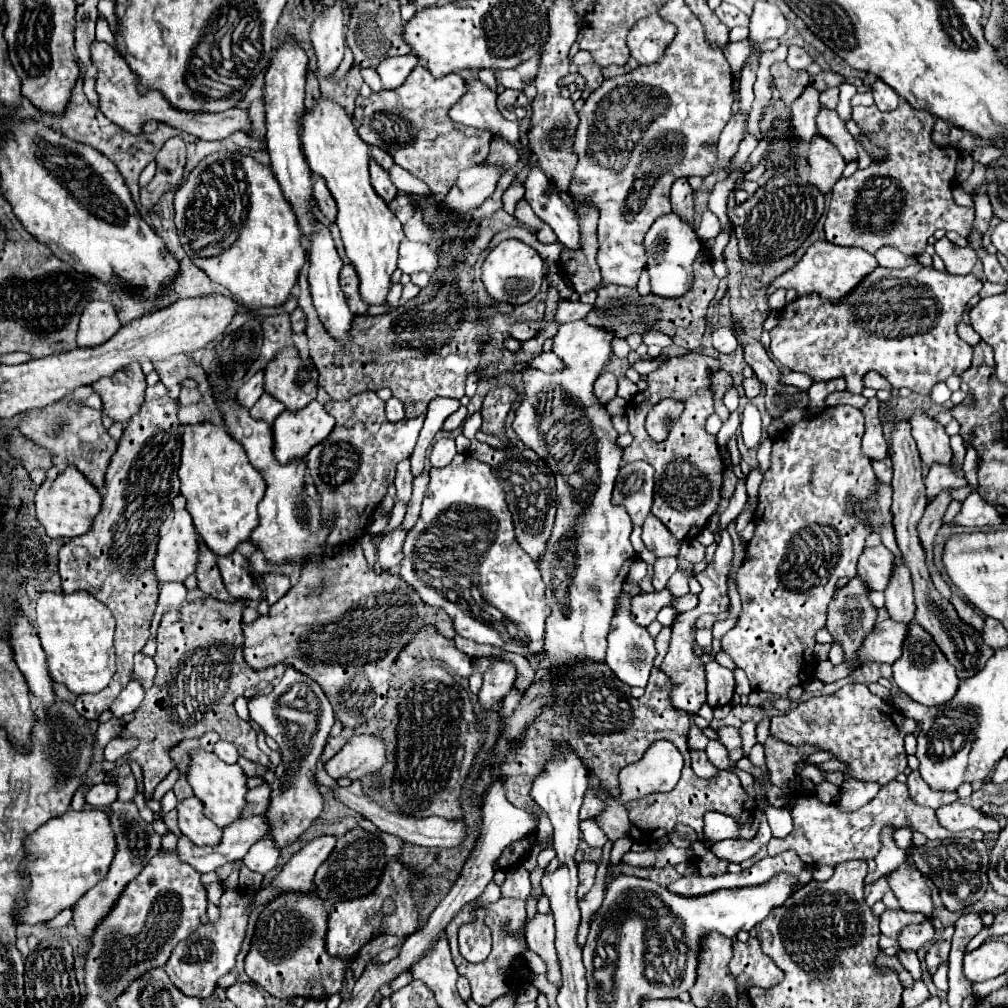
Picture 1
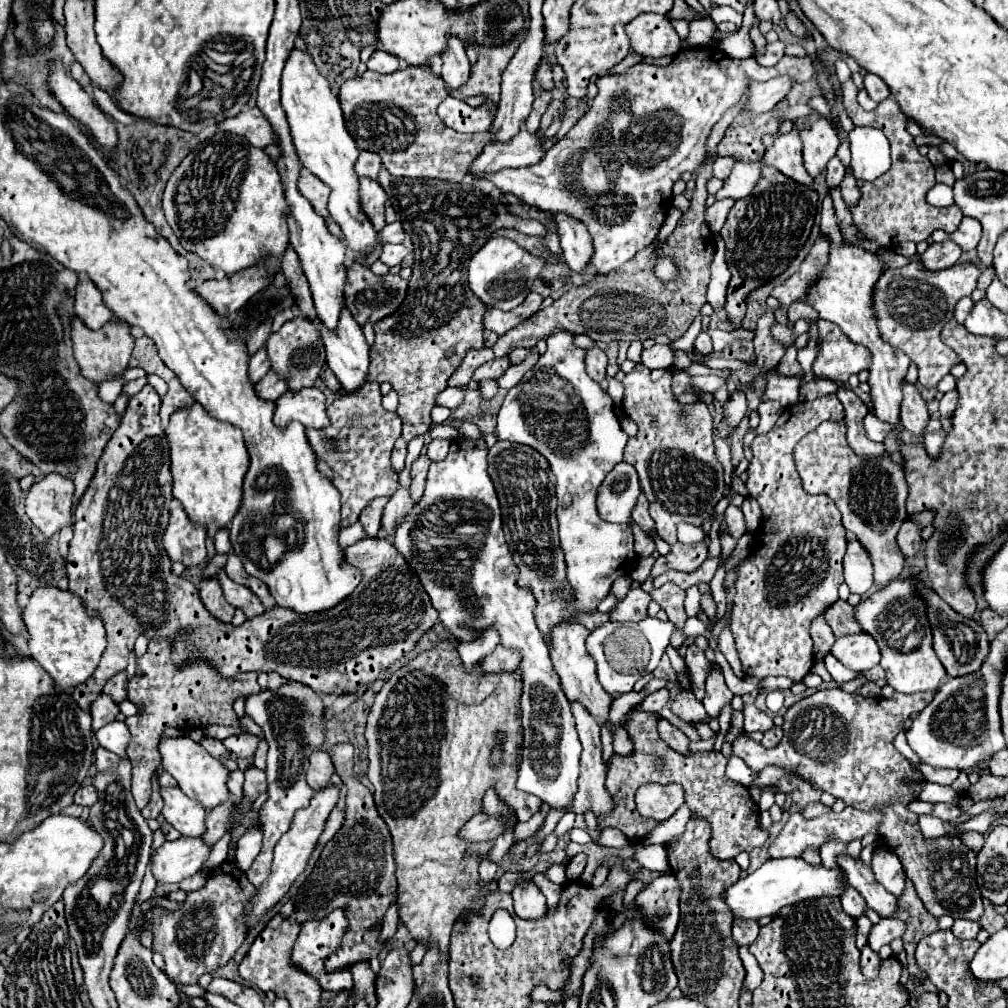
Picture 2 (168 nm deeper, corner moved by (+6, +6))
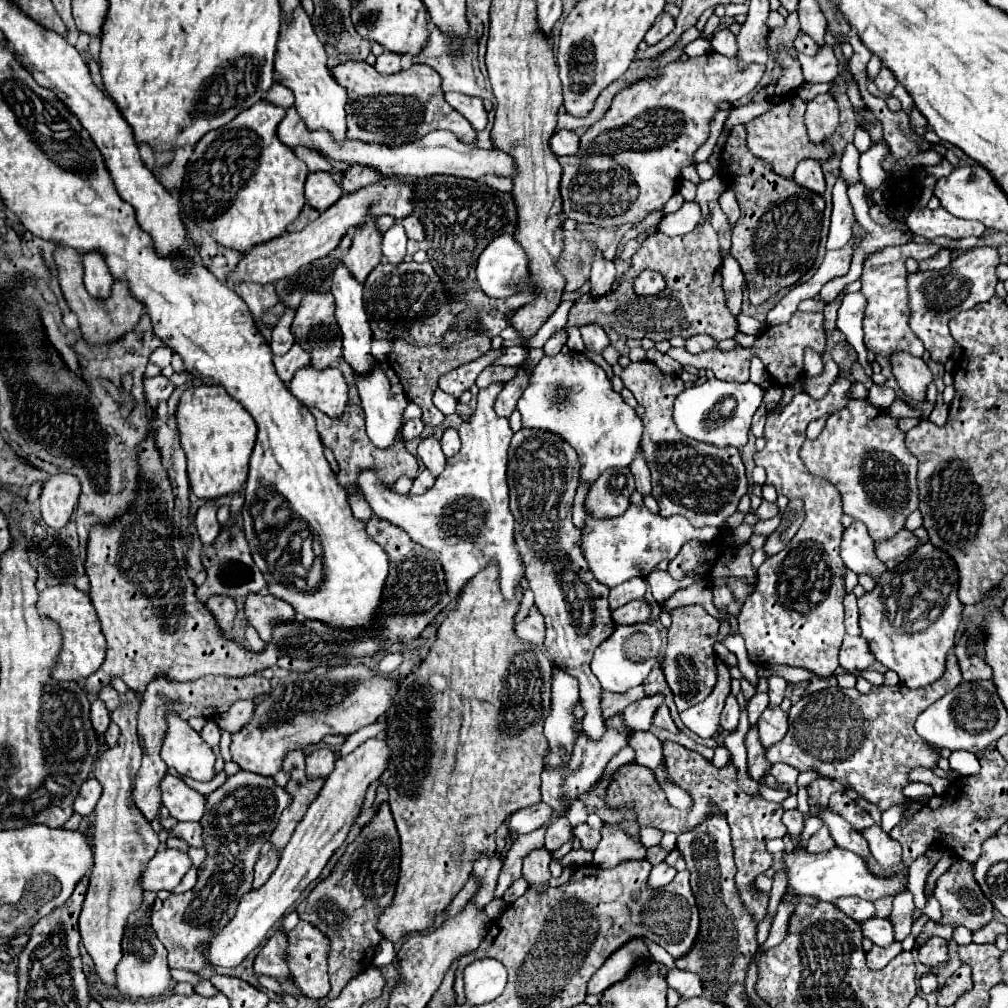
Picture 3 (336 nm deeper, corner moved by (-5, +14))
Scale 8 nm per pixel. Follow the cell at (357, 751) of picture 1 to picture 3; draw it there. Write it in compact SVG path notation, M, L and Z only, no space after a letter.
M317 748L313 752L307 754L305 762L307 762L307 778L327 778L333 770L337 756L333 750L329 748Z

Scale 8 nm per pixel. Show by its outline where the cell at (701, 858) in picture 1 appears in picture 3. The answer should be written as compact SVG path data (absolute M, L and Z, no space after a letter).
M711 806L711 814L693 830L677 836L677 850L687 862L691 872L691 888L699 908L699 934L691 950L675 960L675 966L681 970L691 970L701 978L705 994L713 998L723 998L727 986L741 982L751 964L755 950L759 948L755 940L755 920L745 912L737 888L735 888L735 862L729 824L723 818L723 812L717 806Z

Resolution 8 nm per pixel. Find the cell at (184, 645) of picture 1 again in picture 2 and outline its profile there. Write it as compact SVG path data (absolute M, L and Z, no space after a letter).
M150 642L146 654L138 662L138 666L144 670L144 676L134 676L128 684L128 700L144 706L144 714L124 720L130 730L126 754L132 762L132 796L138 808L144 808L150 800L150 778L154 770L160 766L158 742L166 728L206 728L210 724L236 726L238 716L232 710L234 700L238 696L250 696L260 692L256 672L240 674L240 678L228 680L216 678L216 674L212 674L212 670L204 670L204 666L196 666L196 670L178 672L176 666L172 666L170 654L172 646L168 646L168 642Z

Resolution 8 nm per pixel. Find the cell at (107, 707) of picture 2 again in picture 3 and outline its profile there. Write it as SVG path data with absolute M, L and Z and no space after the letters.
M95 700L91 704L91 722L93 722L93 728L97 730L97 734L105 734L107 726L111 724L111 712L107 710L103 700Z

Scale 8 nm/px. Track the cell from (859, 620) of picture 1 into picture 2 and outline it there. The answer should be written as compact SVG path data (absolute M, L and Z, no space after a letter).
M838 600L826 610L826 622L836 634L836 638L846 636L846 634L856 634L860 630L860 624L856 622L852 614L852 606L846 604L844 600Z

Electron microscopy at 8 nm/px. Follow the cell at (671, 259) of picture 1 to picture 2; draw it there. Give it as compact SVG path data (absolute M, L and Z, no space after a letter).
M660 258L660 262L656 262L656 276L660 280L666 280L670 282L672 278L676 278L678 270L676 270L676 264L670 260L670 258Z

